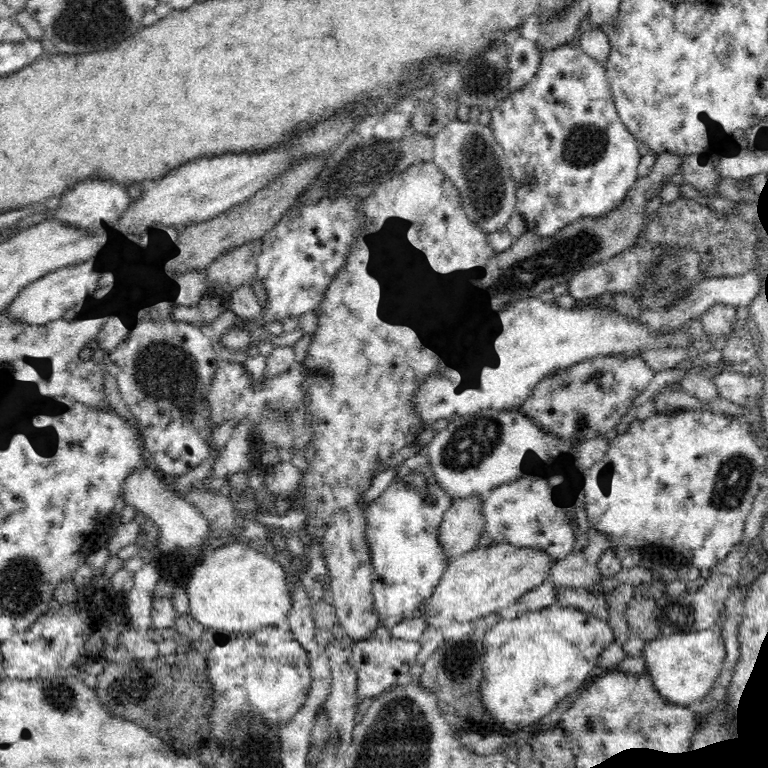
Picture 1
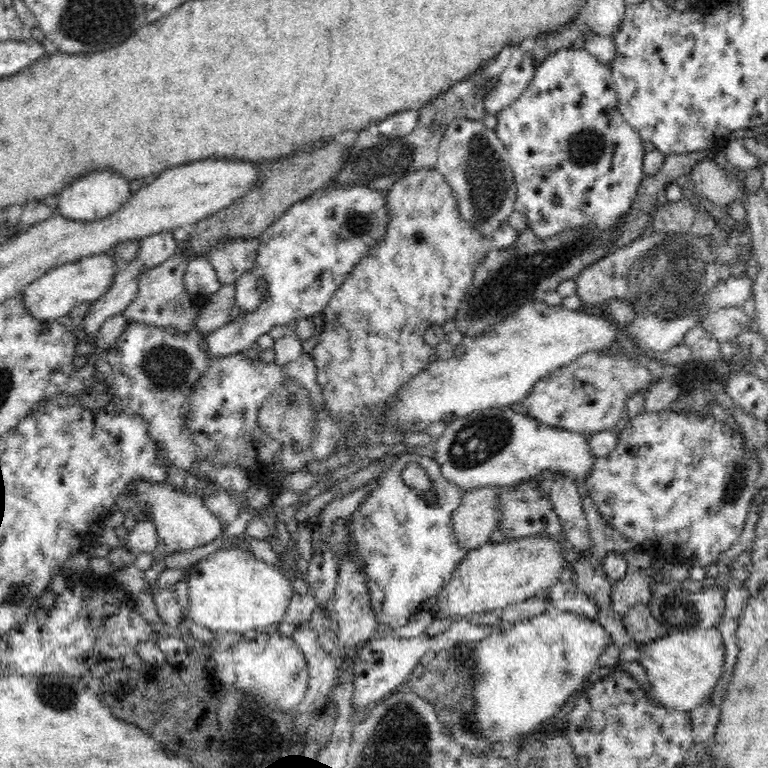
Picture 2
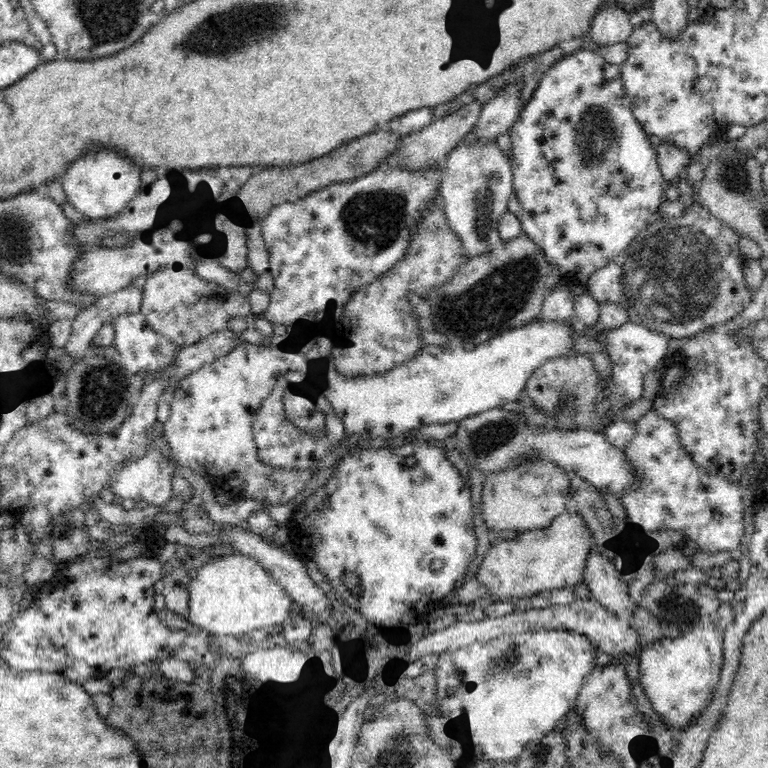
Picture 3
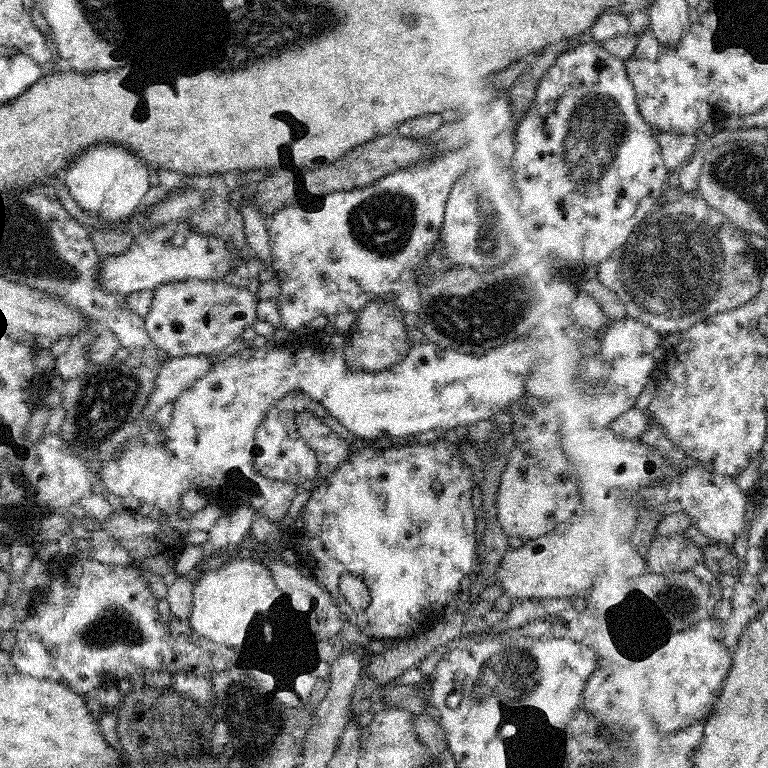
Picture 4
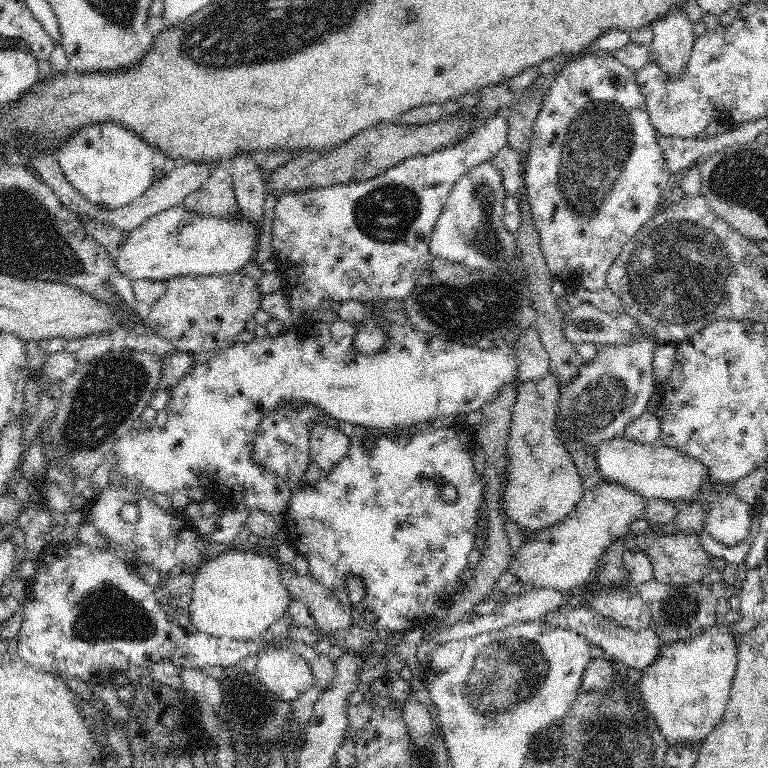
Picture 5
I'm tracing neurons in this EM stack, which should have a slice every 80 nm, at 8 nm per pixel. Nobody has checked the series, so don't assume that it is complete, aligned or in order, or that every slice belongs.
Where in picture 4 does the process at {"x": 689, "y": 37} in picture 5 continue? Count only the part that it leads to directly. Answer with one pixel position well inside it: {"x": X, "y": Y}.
{"x": 669, "y": 14}

